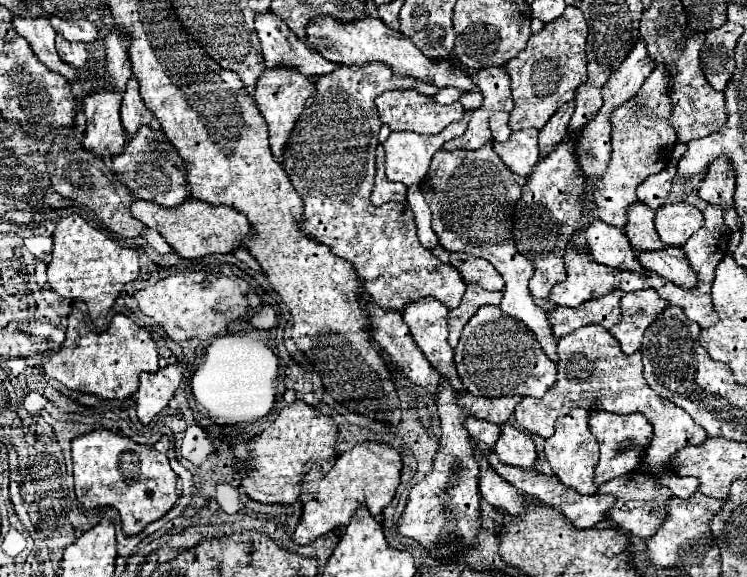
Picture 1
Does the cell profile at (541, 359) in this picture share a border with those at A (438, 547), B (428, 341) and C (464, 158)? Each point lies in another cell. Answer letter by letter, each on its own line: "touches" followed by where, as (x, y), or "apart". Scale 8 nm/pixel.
A: touches (483, 396)
B: touches (458, 372)
C: touches (530, 330)

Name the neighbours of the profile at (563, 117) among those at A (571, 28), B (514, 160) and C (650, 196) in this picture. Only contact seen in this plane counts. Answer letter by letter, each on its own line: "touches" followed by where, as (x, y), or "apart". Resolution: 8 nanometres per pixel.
A: touches (554, 112)
B: touches (537, 143)
C: apart

